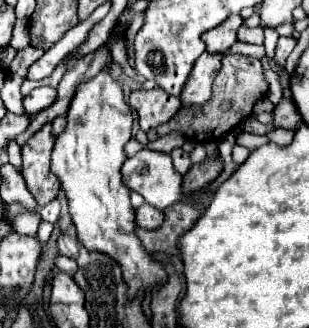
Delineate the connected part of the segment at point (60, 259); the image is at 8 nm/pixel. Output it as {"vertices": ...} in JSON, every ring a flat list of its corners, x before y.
{"vertices":[[59,255,56,258,55,264,60,271,68,273,71,276,73,276,78,269,78,266,73,259,63,255]]}

